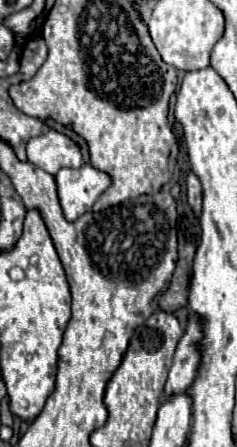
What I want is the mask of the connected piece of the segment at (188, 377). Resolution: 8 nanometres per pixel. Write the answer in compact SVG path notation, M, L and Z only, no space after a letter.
M190 313L186 333L174 353L174 363L164 389L166 395L186 391L194 383L198 361L202 359L202 353L198 353L198 341L202 341L202 317L194 317L194 313Z

